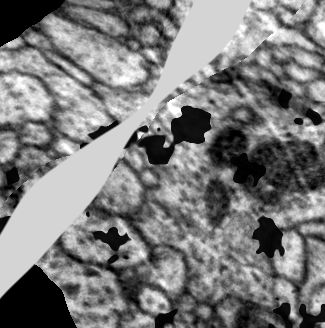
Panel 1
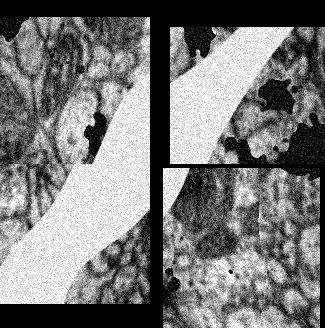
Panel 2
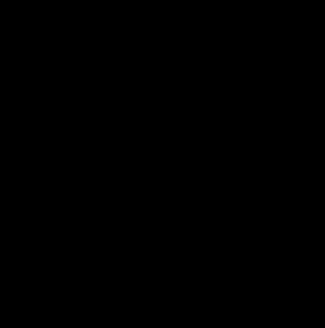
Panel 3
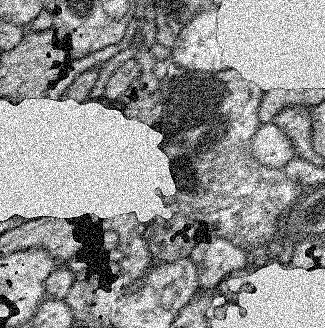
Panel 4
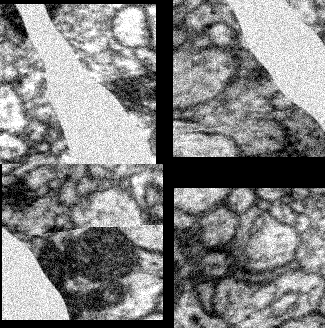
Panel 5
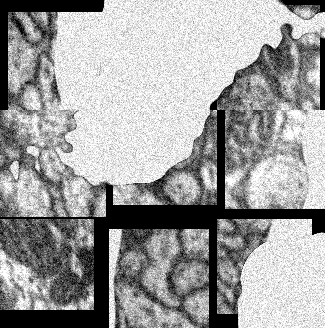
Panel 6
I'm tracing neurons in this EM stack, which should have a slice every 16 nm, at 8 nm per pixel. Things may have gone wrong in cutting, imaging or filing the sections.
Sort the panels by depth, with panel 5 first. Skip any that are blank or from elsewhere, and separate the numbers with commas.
5, 4, 6, 2, 1

